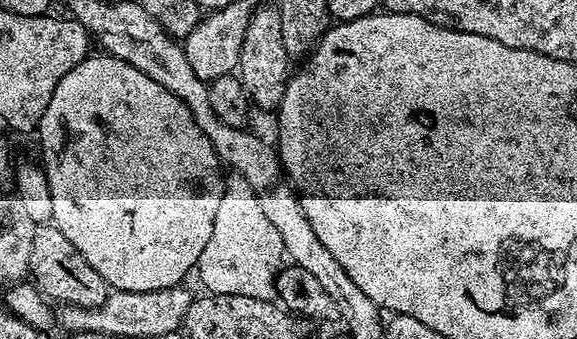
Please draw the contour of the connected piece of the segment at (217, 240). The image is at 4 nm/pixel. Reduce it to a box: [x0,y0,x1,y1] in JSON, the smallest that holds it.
[196,173,285,300]

